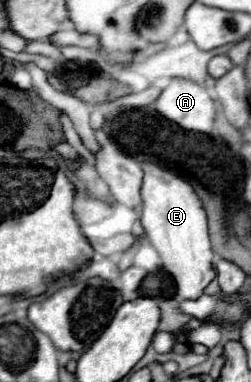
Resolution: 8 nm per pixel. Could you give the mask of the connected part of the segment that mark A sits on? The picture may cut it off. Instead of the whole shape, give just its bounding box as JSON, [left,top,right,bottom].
[155,78,215,134]

